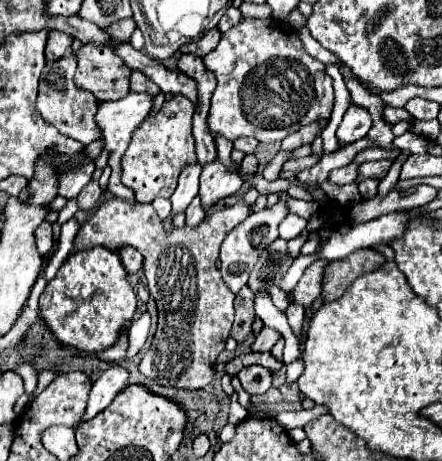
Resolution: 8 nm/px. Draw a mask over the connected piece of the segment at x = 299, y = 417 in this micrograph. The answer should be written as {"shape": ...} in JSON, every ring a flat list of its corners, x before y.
{"shape":[[315,406,315,408,311,408,311,410,301,410,301,412,281,412,279,416,277,416,277,422,285,428,285,430,293,430,293,428,297,428,297,426,305,426,307,422,311,422,311,420,317,420,319,416,323,416,323,414,327,414,329,410,325,408,325,406]]}

